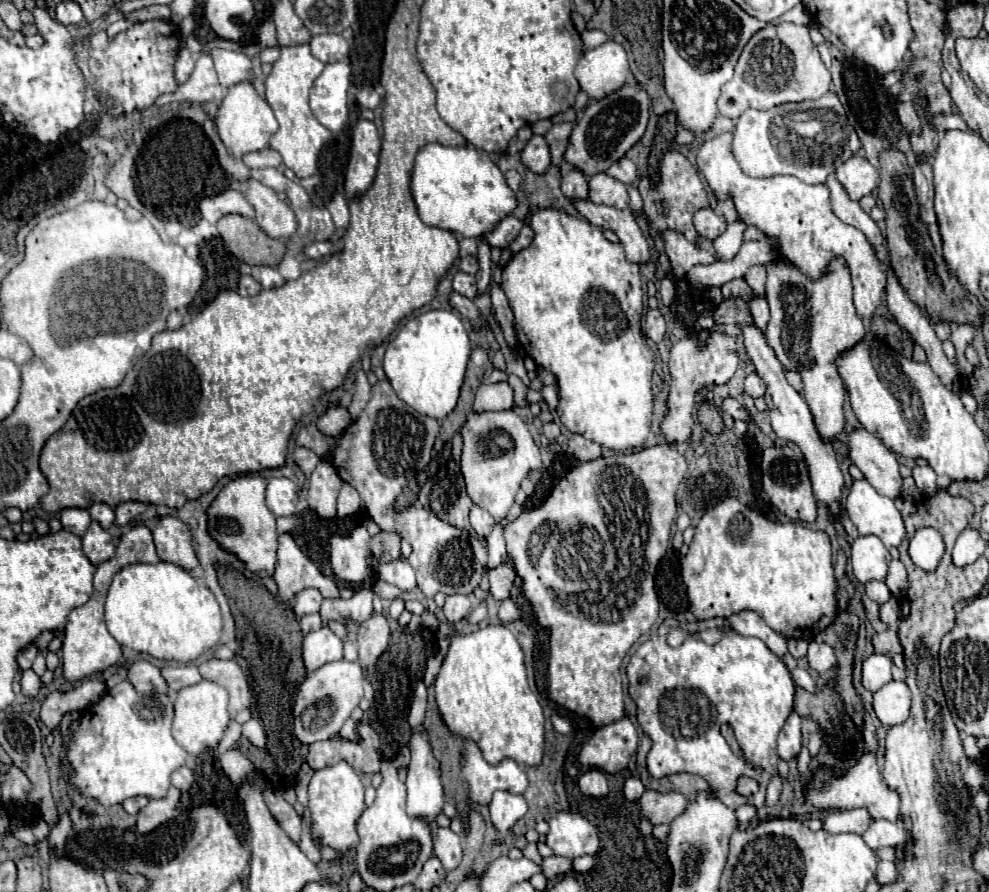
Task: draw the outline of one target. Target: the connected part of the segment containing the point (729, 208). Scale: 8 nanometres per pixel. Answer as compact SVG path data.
M726 198L726 200L718 200L714 210L716 210L718 214L722 214L722 216L728 220L728 224L730 224L730 222L734 222L734 220L738 218L738 212L736 212L736 208L734 208L734 202L732 202L732 198Z

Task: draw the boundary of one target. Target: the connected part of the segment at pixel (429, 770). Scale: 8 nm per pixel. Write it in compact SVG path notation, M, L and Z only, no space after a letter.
M426 730L412 732L408 740L412 760L408 764L408 814L426 816L434 824L434 816L442 812L442 784L438 774L438 762L434 758L430 738Z

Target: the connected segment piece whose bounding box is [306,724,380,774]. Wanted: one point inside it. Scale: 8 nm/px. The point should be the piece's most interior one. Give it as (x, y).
(363, 755)

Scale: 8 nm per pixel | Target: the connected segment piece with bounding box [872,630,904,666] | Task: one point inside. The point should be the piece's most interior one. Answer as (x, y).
(886, 642)

